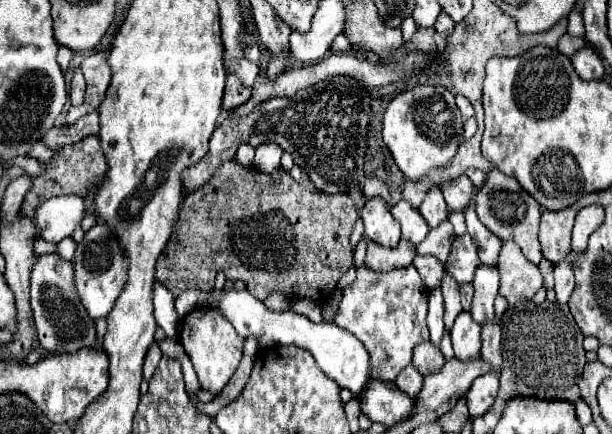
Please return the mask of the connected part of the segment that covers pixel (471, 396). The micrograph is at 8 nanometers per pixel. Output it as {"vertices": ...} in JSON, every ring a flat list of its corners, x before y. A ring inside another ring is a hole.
{"vertices":[[490,372,490,374,484,374,482,378,476,378,476,382,470,386,470,390,466,394,470,416,472,418,482,416,492,406,496,392,498,392,498,374,496,372]]}

